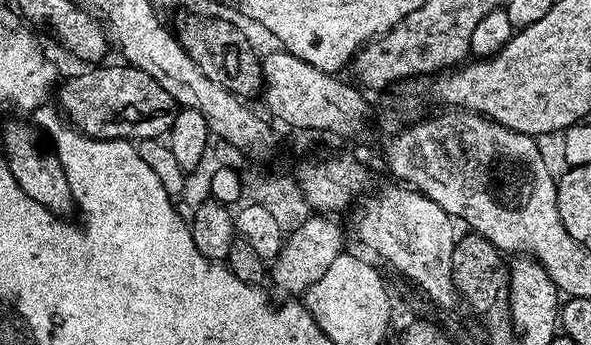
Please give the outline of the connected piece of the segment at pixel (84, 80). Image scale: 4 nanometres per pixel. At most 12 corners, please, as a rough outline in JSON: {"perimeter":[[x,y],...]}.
{"perimeter":[[96,65],[56,103],[88,137],[152,141],[178,106],[134,65]]}

